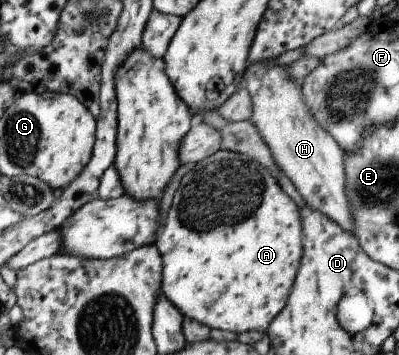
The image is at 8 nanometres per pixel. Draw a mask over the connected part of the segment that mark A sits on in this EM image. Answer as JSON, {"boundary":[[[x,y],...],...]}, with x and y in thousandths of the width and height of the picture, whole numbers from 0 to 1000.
{"boundary":[[[549,420],[529,439],[511,445],[504,456],[489,459],[444,521],[434,558],[429,561],[421,597],[414,603],[411,625],[391,659],[388,679],[381,685],[398,710],[404,761],[404,825],[424,845],[459,893],[489,901],[526,930],[551,927],[579,938],[609,938],[617,932],[664,935],[677,904],[707,873],[714,859],[722,825],[727,823],[734,783],[739,780],[744,749],[757,715],[754,625],[749,617],[749,586],[707,538],[694,518],[694,507],[652,468],[594,428]]]}

